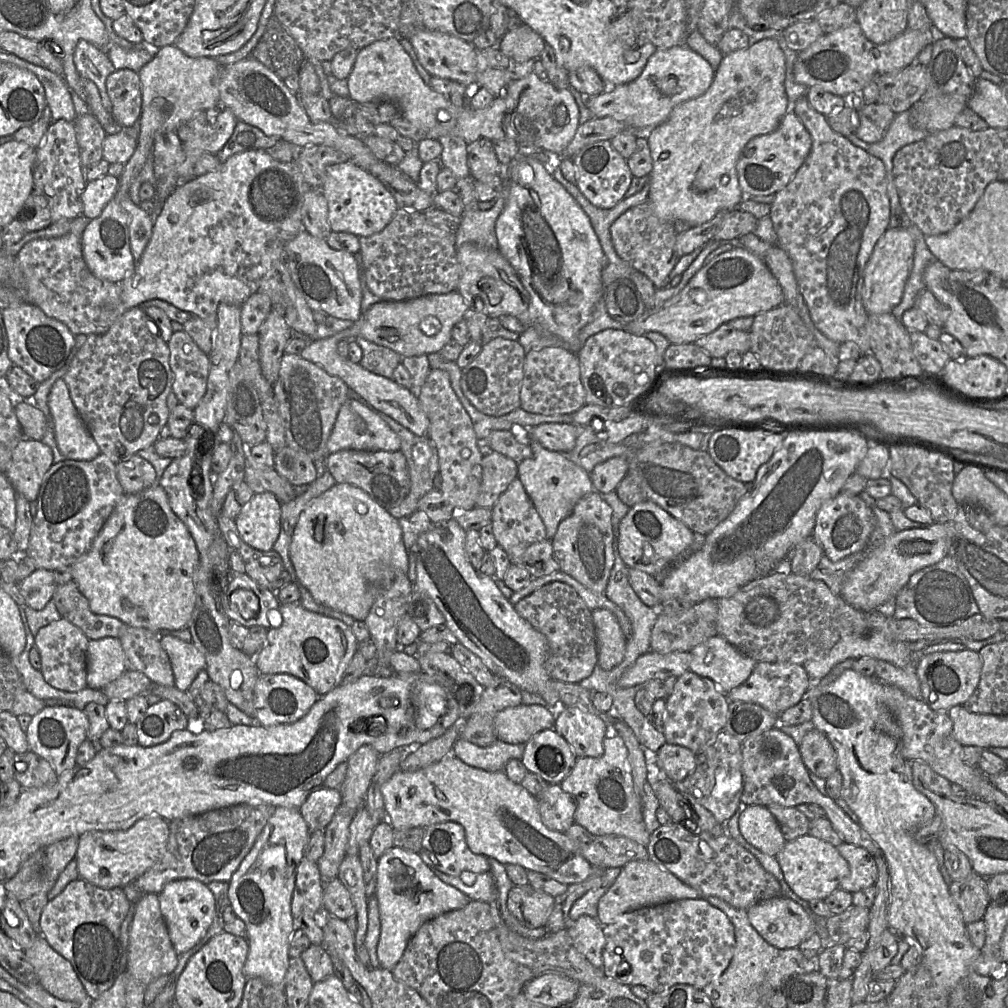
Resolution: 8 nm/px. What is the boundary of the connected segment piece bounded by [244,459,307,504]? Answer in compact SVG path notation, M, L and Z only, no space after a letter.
M246 459L245 482L255 494L270 492L282 503L294 500L306 491L307 486L294 488L291 483L281 477L275 469L262 469L253 467Z

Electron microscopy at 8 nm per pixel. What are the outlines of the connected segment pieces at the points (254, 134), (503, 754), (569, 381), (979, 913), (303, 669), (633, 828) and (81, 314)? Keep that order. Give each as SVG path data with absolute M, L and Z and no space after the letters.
M238 120L230 139L218 152L217 157L225 162L231 156L247 150L267 150L280 140L277 136L268 136L259 128Z
M459 737L451 754L469 766L495 772L504 770L511 759L522 759L524 749L524 743L511 744L497 740L483 747Z
M544 347L526 354L520 391L520 407L547 416L573 414L585 403L577 354L563 347Z
M973 871L964 879L952 881L949 892L966 925L983 918L990 904L987 878Z
M300 603L280 604L281 625L270 627L266 645L257 654L256 666L261 674L289 674L323 697L341 684L343 675L358 649L350 626L341 620L306 610Z
M608 722L607 736L604 739L604 753L600 757L577 757L572 772L564 778L560 787L566 793L577 798L578 804L574 814L574 821L591 833L598 835L615 835L631 839L647 847L650 835L645 827L642 812L642 801L633 785L629 768L628 750L623 739L615 732L613 724Z
M70 232L59 238L35 239L25 244L16 257L28 286L27 303L40 307L47 316L64 323L74 335L105 333L127 311L121 299L120 284L101 280L89 270L83 257L82 235Z

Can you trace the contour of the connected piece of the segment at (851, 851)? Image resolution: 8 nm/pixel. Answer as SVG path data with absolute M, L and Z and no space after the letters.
M842 842L836 848L842 857L847 861L850 867L850 873L840 882L839 887L841 889L853 894L857 891L863 890L876 884L878 869L872 854L870 854L865 848L861 846L856 846L846 842Z

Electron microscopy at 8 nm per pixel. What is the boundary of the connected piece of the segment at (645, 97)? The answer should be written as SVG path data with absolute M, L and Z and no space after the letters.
M673 46L657 49L635 80L598 96L582 96L594 118L613 117L630 128L657 127L677 105L703 95L713 78L714 71L705 58L688 46Z

